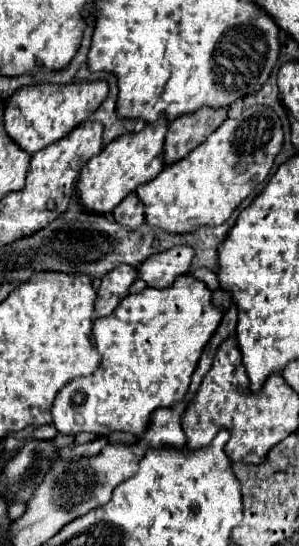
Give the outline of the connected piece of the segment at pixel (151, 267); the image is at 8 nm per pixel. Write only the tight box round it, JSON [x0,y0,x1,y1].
[139,246,195,288]

